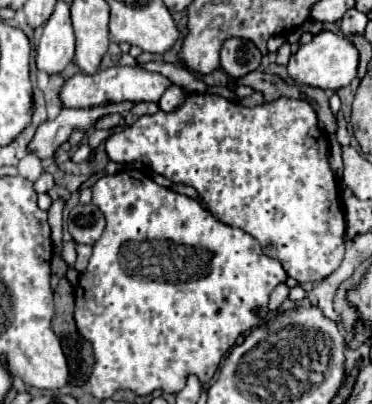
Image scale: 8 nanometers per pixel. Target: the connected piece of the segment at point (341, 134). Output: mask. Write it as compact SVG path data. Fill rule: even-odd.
M340 111L336 117L338 125L337 130L335 132L336 138L342 146L349 145L351 141L351 136L347 130L347 123L343 116L342 111Z

